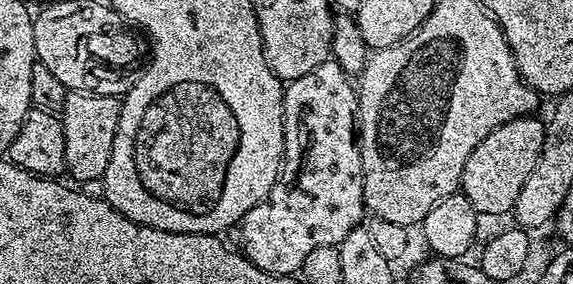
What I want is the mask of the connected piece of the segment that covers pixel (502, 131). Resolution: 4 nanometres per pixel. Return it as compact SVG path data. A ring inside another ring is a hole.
M535 115L518 117L497 127L477 146L473 155L469 155L469 159L465 163L461 191L469 199L469 203L473 203L476 213L480 215L488 213L489 216L495 217L498 213L510 214L514 210L517 195L521 195L525 183L529 180L529 175L533 175L533 167L537 167L545 143L547 130L544 122L542 120L539 122L537 118L538 116Z

